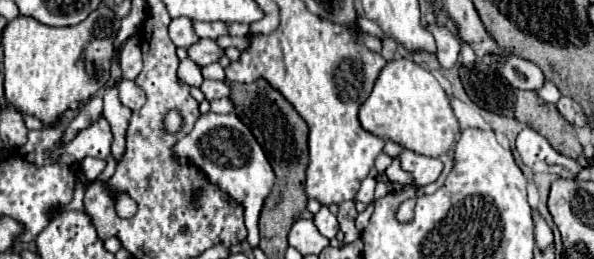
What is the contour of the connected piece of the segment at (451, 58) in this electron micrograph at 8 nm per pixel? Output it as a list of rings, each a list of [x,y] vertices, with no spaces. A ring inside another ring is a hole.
[[[436,22],[426,24],[426,28],[430,30],[430,34],[436,40],[436,58],[440,62],[442,68],[452,68],[456,64],[458,52],[460,52],[460,40],[450,34],[450,30],[442,30],[442,26],[438,26]]]

